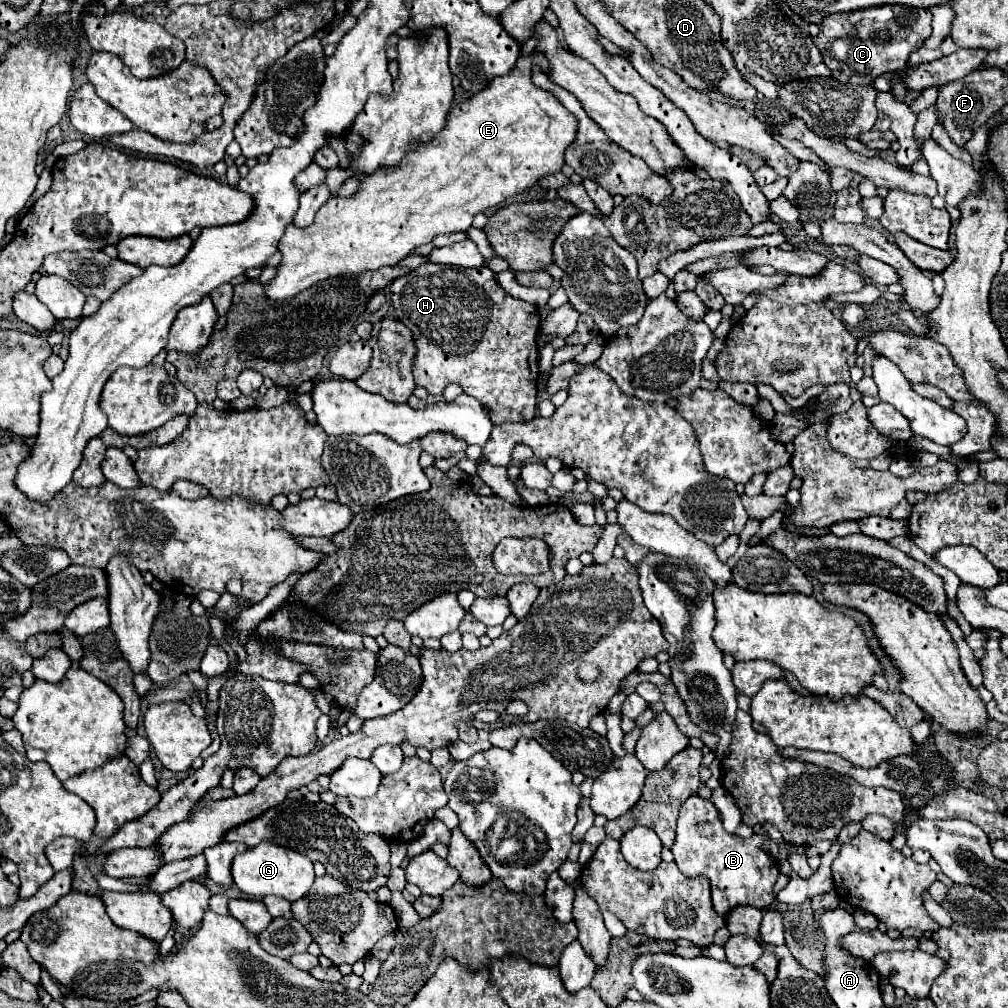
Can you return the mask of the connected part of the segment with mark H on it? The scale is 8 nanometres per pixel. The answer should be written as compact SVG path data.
M421 264L419 268L411 270L407 276L401 276L399 280L393 280L393 284L389 286L391 288L391 302L393 302L393 308L395 308L395 314L397 318L413 332L413 340L415 340L415 360L413 360L413 376L415 376L415 384L417 386L423 386L429 394L433 396L441 396L443 388L449 384L449 382L457 382L463 386L465 394L477 398L479 402L483 402L489 410L491 410L491 420L493 424L503 424L503 422L527 422L527 420L533 420L537 410L537 378L539 378L539 348L537 348L537 332L539 332L539 326L541 326L541 320L539 320L539 312L537 312L537 306L535 304L529 304L525 300L519 300L519 298L513 298L509 296L495 280L495 274L481 266L481 268L459 268L459 266L445 266L445 264Z

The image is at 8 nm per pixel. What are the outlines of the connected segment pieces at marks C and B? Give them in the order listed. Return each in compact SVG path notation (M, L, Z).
M889 6L889 10L889 18L879 18L879 12L871 10L825 16L813 42L821 50L825 64L833 70L835 80L869 86L877 76L905 68L909 54L931 34L929 10L911 6Z
M697 794L687 798L681 806L677 820L677 836L671 852L679 870L687 876L707 876L711 882L713 908L721 918L737 906L755 906L765 910L773 898L773 884L779 876L779 864L761 850L765 836L739 838L723 830L721 818L715 816L717 808L711 800L703 800Z

